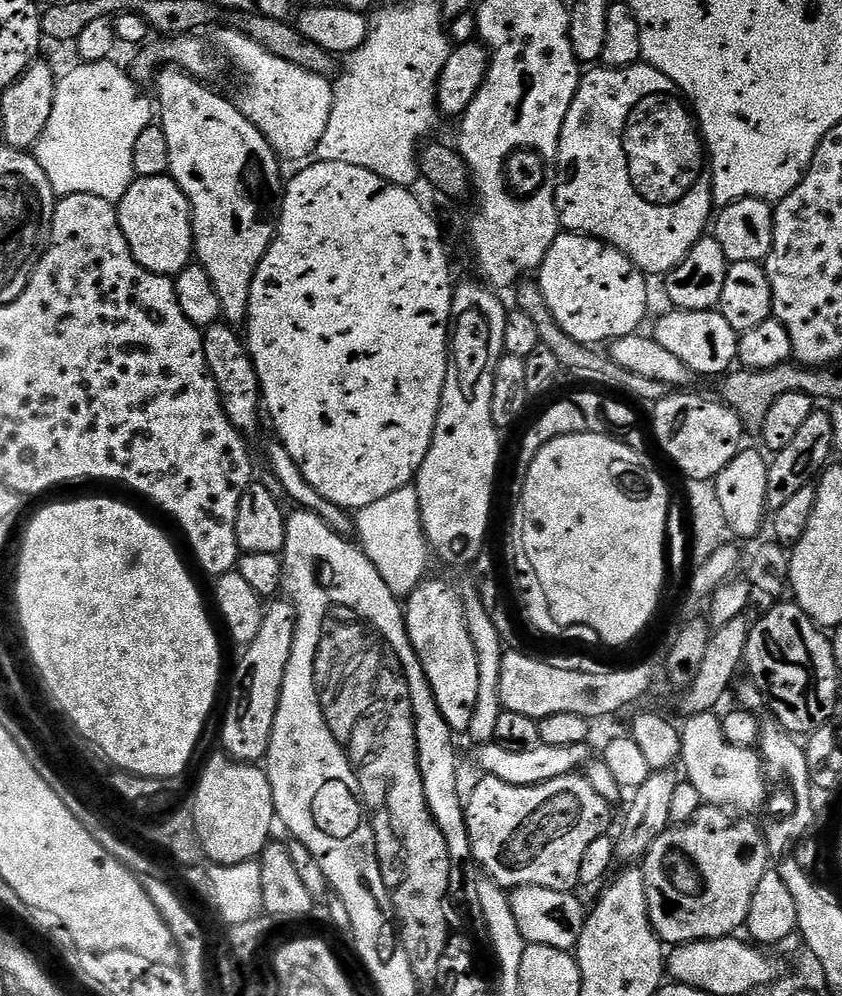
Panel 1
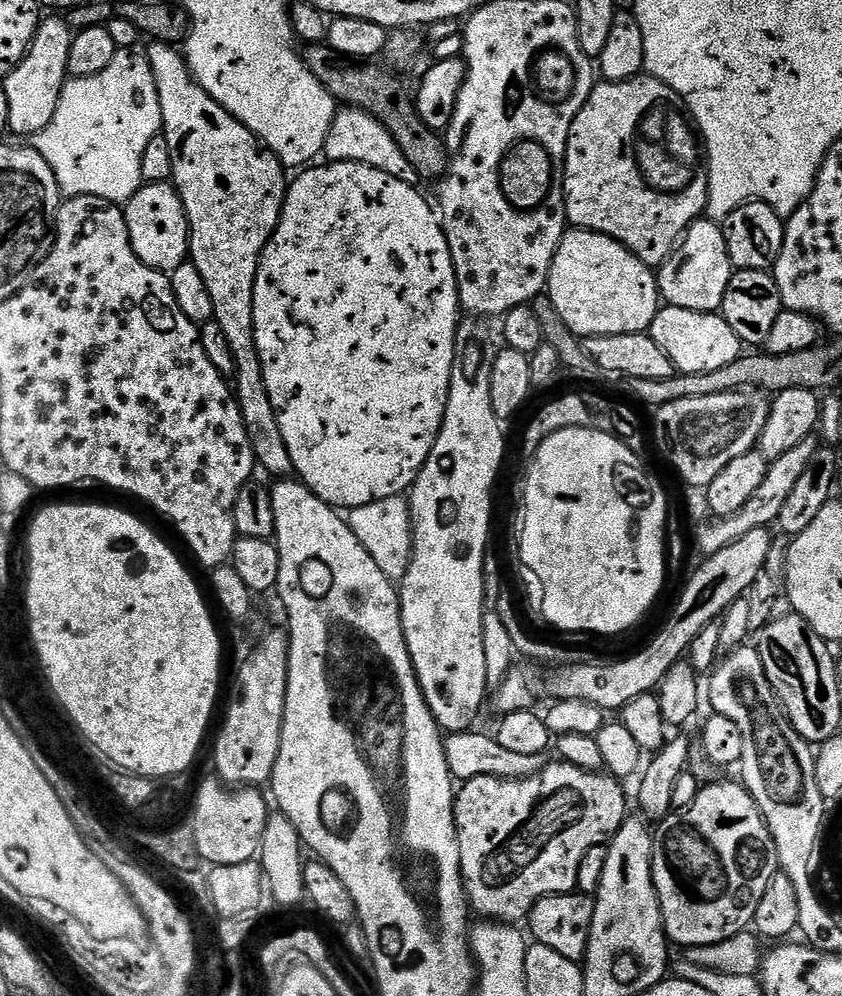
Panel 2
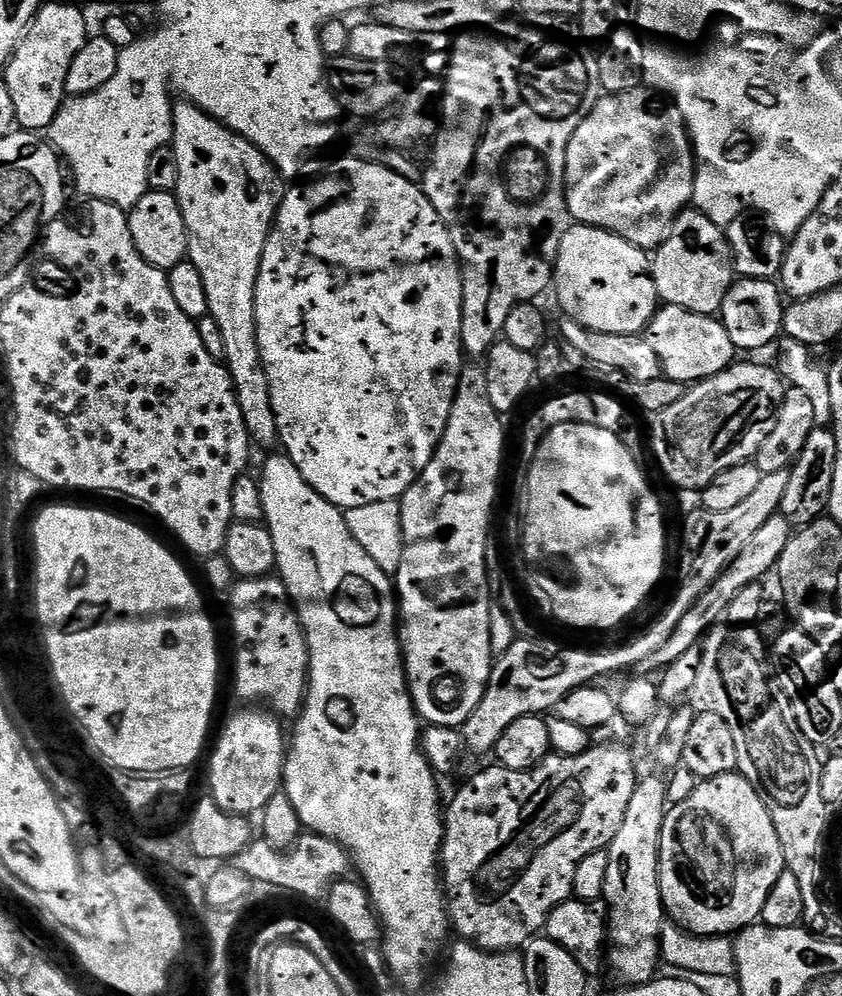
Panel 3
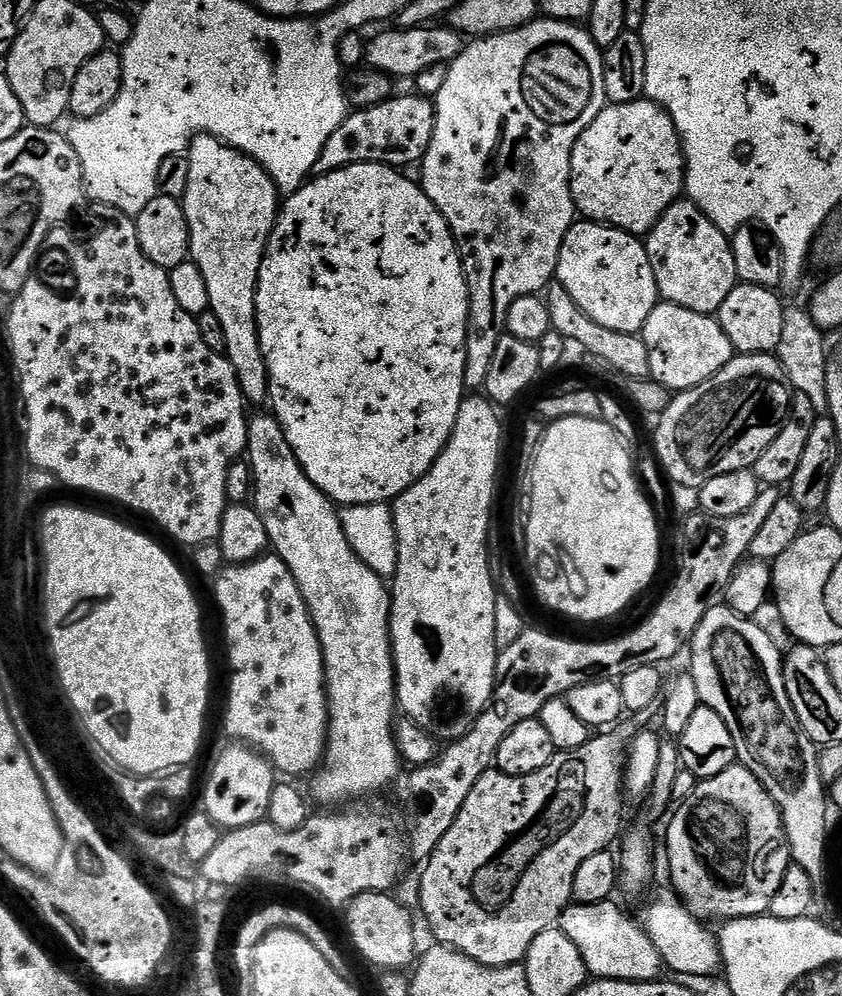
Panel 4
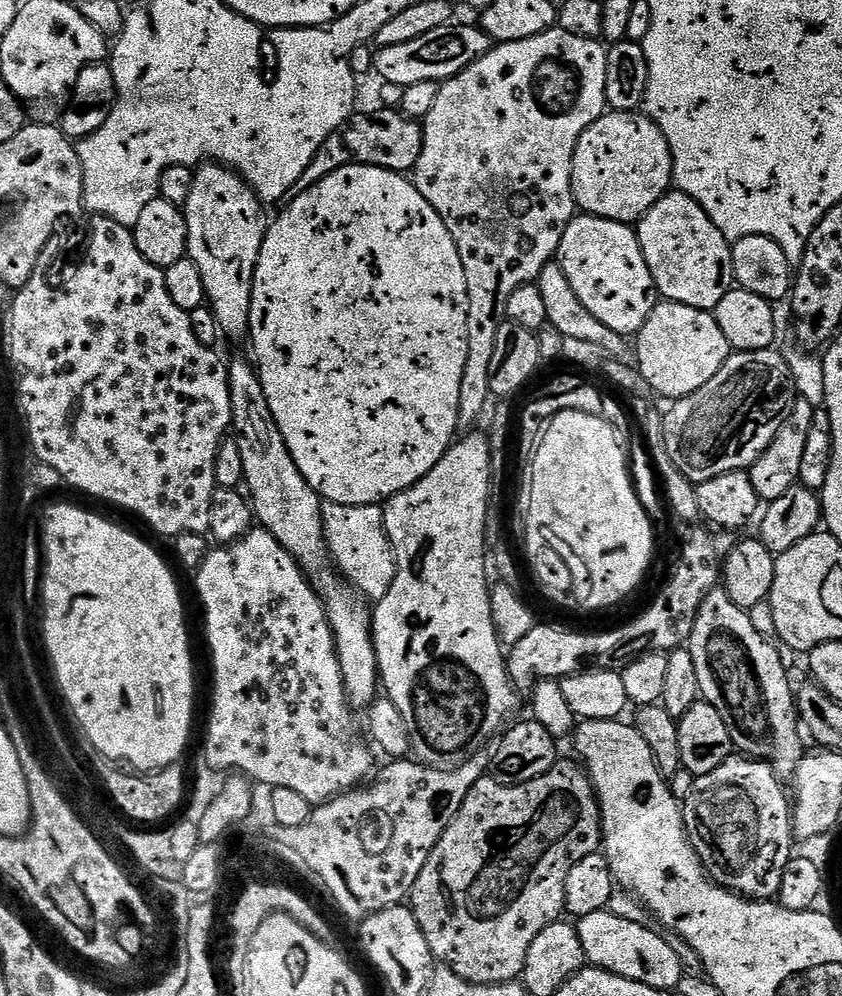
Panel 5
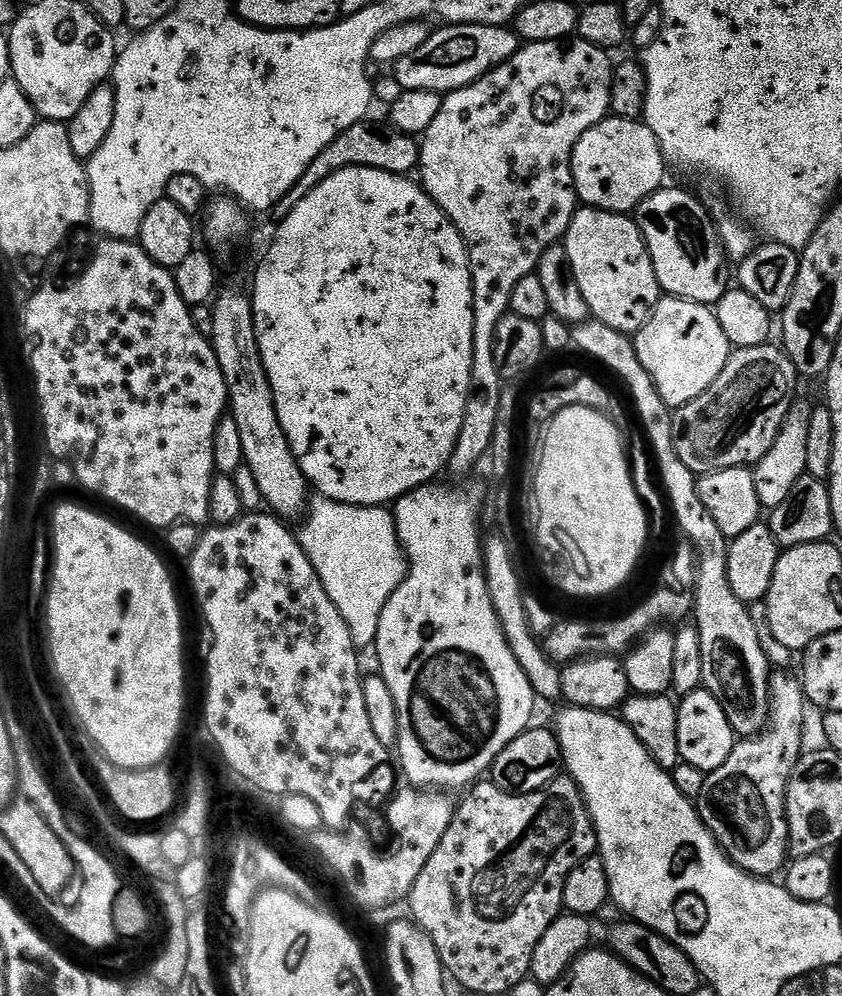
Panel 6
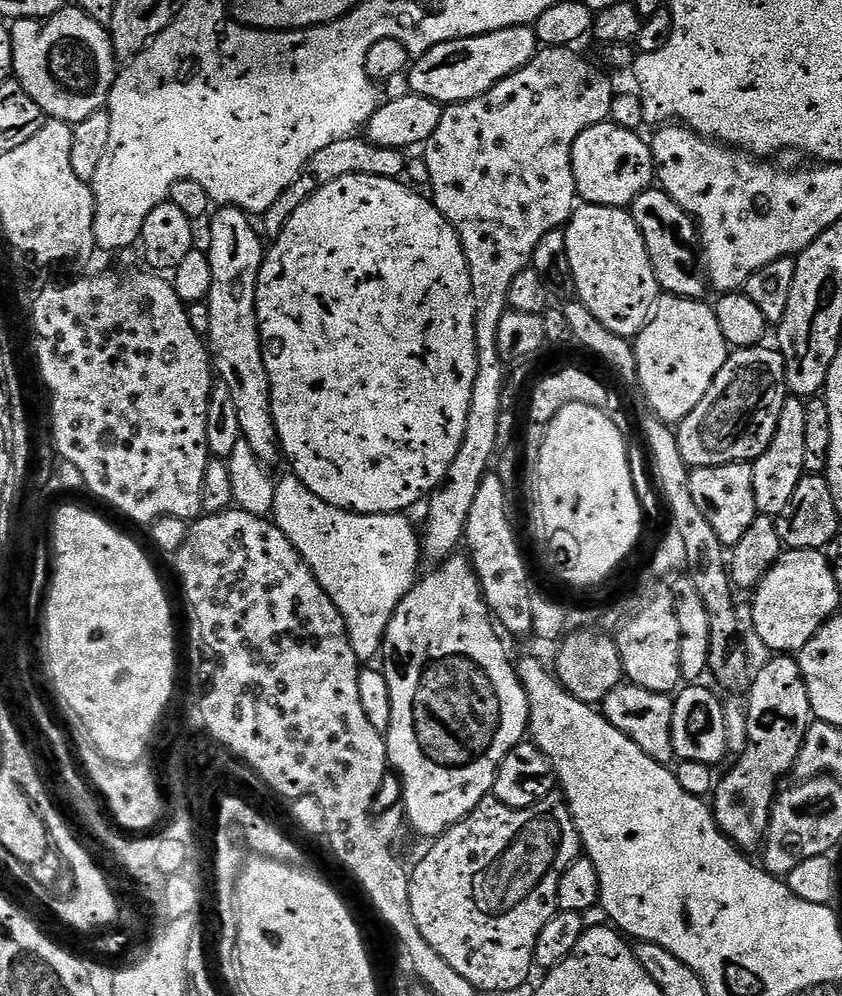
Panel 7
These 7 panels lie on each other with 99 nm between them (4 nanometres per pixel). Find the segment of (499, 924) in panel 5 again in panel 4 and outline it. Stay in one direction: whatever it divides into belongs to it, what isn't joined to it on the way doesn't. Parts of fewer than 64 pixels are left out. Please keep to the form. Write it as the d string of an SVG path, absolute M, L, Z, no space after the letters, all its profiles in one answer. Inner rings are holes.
M625 719L615 730L604 730L593 735L577 749L557 751L552 760L546 762L546 766L542 766L542 770L534 774L511 776L499 770L489 770L486 774L482 774L482 778L478 778L478 786L474 786L474 790L470 790L470 798L462 802L462 810L458 810L454 826L450 826L450 830L442 834L442 842L438 842L438 846L428 857L423 865L424 873L420 876L420 908L424 911L424 920L432 931L431 939L435 943L457 948L459 952L466 954L466 958L482 962L482 966L501 968L521 963L527 956L534 938L538 938L538 934L542 934L559 921L565 908L573 903L572 887L574 874L578 874L578 866L582 866L582 862L586 862L586 858L591 858L593 854L611 849L613 847L611 844L615 845L621 835L620 819L624 816L624 800L626 801L626 749L638 731L638 725L632 720L627 720Z

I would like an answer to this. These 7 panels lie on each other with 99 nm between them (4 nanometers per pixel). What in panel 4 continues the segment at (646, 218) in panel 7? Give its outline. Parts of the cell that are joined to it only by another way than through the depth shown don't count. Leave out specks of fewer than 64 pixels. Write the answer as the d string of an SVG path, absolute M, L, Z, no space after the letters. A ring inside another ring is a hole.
M687 198L673 202L666 214L658 218L658 222L646 237L646 247L658 290L669 304L677 304L695 312L716 314L719 313L722 302L726 302L726 294L730 294L730 290L737 286L738 277L731 239L725 232L718 230L718 226L714 226L714 222L710 222L710 218L706 218L706 214L702 214L702 210L698 210L698 206Z

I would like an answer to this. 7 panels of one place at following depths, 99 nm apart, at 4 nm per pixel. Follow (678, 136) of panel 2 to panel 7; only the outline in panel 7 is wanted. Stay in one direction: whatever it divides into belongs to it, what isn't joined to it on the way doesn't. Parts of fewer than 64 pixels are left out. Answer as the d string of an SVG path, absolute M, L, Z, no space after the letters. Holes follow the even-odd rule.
M611 122L595 124L582 134L578 134L572 147L572 169L574 170L577 197L584 204L601 204L611 208L627 209L642 193L653 187L656 167L652 161L652 150L649 141L643 140L640 135L639 131L620 128Z

